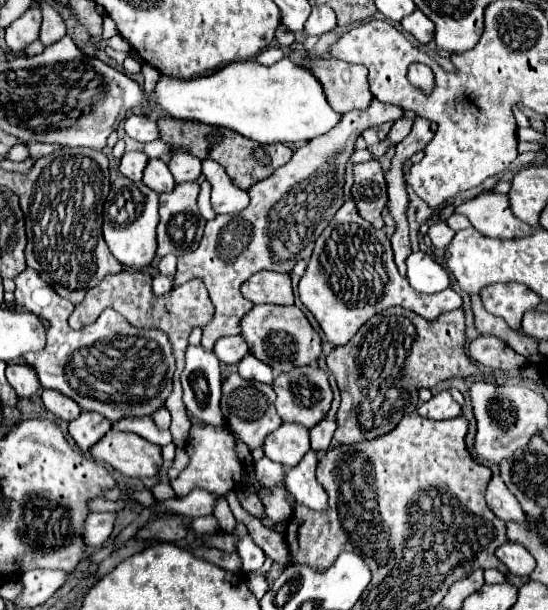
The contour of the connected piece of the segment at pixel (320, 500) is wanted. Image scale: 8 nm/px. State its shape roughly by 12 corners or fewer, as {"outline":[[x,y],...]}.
{"outline":[[309,451],[287,471],[295,503],[327,509],[327,493],[315,479],[317,455]]}

